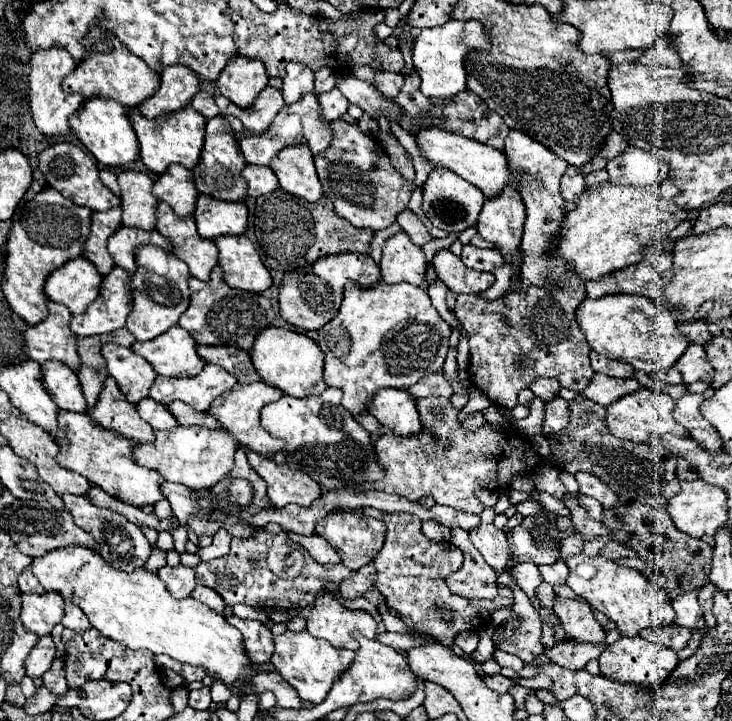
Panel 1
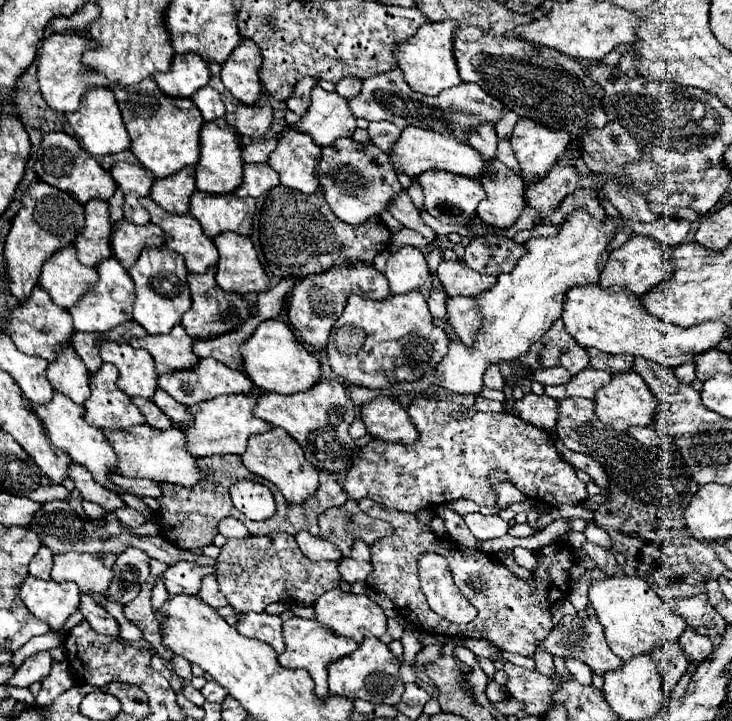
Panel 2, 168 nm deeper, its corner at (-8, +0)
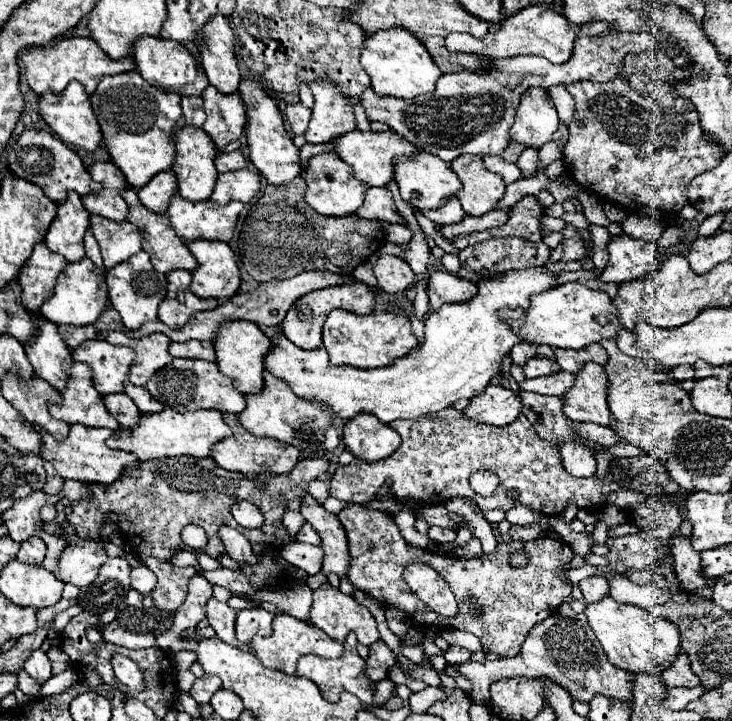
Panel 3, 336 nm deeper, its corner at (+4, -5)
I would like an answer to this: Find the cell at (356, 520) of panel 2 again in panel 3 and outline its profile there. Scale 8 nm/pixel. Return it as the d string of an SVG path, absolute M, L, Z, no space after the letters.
M304 522L304 524L302 524L302 528L300 528L298 534L296 534L296 540L306 542L306 544L318 544L318 546L320 546L320 538L318 538L318 534L316 534L316 530L312 528L310 522Z

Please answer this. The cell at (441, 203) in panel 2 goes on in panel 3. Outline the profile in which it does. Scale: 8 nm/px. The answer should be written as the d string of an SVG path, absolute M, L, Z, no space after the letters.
M420 150L420 158L404 158L404 162L396 162L394 178L402 198L416 210L438 210L462 190L462 182L456 178L450 166L434 154L426 154L424 150Z

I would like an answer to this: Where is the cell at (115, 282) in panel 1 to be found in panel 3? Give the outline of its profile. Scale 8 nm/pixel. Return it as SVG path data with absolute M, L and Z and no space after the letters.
M84 258L84 262L68 264L64 268L64 274L60 274L60 282L56 284L56 294L40 308L40 314L54 322L56 326L88 326L94 324L100 314L110 306L110 294L106 284L106 272L98 268L90 258Z

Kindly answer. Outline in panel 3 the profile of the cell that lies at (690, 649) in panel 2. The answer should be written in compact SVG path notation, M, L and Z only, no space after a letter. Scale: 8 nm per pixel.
M680 652L676 656L676 660L664 670L662 680L664 680L664 684L668 688L672 688L672 686L692 688L692 686L698 686L700 684L700 678L696 678L696 674L690 670L690 662L688 662L686 652Z

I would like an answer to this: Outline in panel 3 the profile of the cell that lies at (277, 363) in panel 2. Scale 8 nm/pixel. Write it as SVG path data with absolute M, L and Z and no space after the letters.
M226 322L220 330L220 334L214 340L216 344L216 364L222 374L226 374L234 388L242 394L258 394L264 390L264 360L268 356L268 350L272 350L272 340L252 322Z

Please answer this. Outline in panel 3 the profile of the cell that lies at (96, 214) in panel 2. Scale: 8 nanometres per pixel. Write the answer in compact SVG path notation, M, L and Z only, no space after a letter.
M76 192L68 194L68 200L58 204L58 214L52 228L46 234L44 244L66 258L66 262L80 262L84 252L84 232L90 224L90 212L84 208Z

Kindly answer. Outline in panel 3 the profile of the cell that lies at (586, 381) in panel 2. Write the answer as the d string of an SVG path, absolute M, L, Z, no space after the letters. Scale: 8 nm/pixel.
M558 372L552 376L524 380L520 384L520 388L526 392L536 392L536 394L544 394L544 396L564 396L574 386L574 382L576 382L574 374Z

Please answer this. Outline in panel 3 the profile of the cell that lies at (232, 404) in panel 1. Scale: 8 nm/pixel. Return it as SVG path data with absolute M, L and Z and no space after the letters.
M166 408L158 414L142 414L140 424L130 430L132 436L128 438L110 438L108 446L114 450L134 452L138 460L152 460L152 458L174 458L174 456L196 456L208 458L212 448L232 436L232 428L224 422L224 414L216 410L194 410L194 412L174 412Z

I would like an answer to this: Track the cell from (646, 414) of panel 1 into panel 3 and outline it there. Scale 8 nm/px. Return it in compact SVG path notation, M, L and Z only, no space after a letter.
M588 362L576 376L576 384L564 396L564 400L564 414L574 422L610 426L614 420L608 406L608 374L600 364Z

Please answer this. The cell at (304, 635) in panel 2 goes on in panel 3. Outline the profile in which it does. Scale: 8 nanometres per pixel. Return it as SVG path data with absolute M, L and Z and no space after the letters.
M278 614L274 618L274 632L272 636L268 638L262 638L262 636L256 636L250 644L252 652L260 658L260 662L270 668L270 670L280 670L284 674L296 674L296 662L300 656L306 656L306 654L316 654L320 658L336 658L342 654L344 646L332 638L328 638L322 630L316 630L316 626L312 626L310 622L302 622L302 620L296 620L292 616L286 616L286 614Z

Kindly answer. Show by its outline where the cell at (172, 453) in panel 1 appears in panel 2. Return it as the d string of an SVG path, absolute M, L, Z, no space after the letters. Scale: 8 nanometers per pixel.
M134 425L132 429L104 429L104 435L116 451L118 465L114 467L114 473L118 475L150 479L156 483L186 485L186 487L196 485L204 477L204 473L196 465L198 459L186 451L186 435L176 427L158 431L152 429L150 425Z

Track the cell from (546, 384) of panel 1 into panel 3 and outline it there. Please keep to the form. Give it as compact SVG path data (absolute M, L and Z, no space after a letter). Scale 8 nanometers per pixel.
M530 358L524 366L526 378L540 378L540 376L550 376L560 372L560 366L550 360L550 358Z

